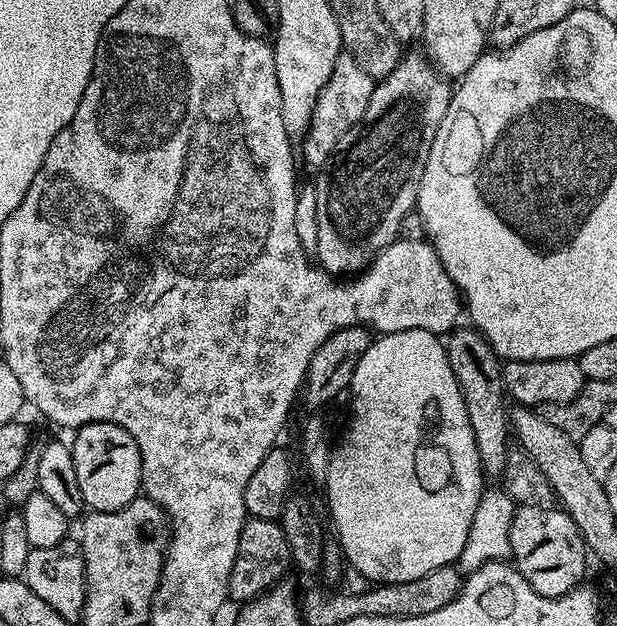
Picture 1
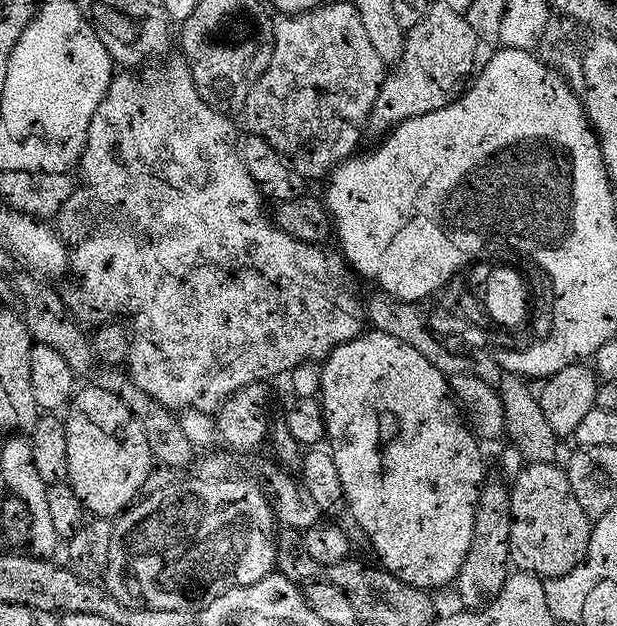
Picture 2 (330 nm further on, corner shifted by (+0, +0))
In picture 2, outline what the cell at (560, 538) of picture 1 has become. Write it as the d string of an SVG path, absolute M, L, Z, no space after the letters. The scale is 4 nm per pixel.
M556 462L546 464L525 463L520 473L514 477L510 484L511 496L509 498L509 514L511 526L509 532L509 558L513 569L529 572L531 576L542 576L552 580L556 576L564 576L574 566L584 561L584 555L590 542L593 521L578 506L578 498L570 490L567 471L560 468Z

